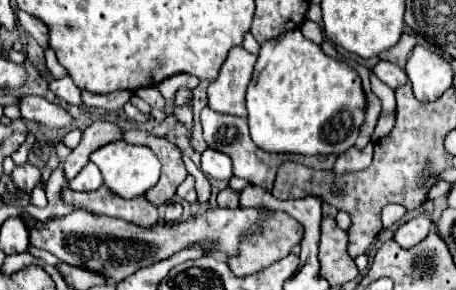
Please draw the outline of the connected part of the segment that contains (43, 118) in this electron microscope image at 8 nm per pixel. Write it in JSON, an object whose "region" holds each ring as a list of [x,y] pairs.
{"region":[[[24,96],[20,112],[22,112],[22,118],[34,120],[48,128],[68,128],[74,122],[74,118],[70,116],[68,110],[64,110],[62,106],[52,104],[40,96]]]}

